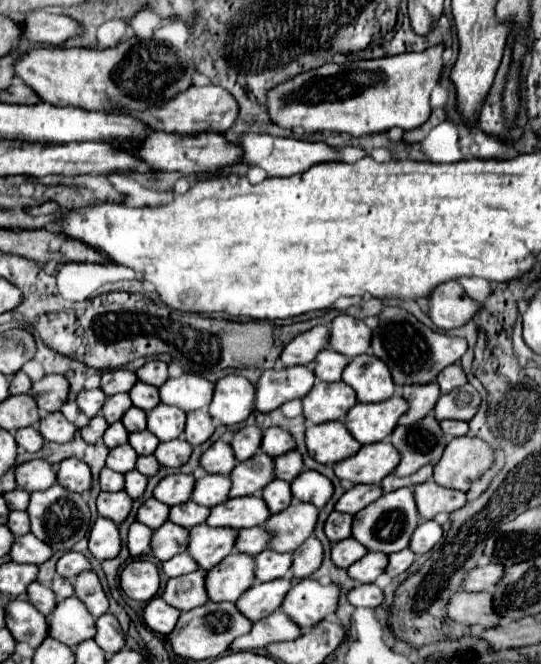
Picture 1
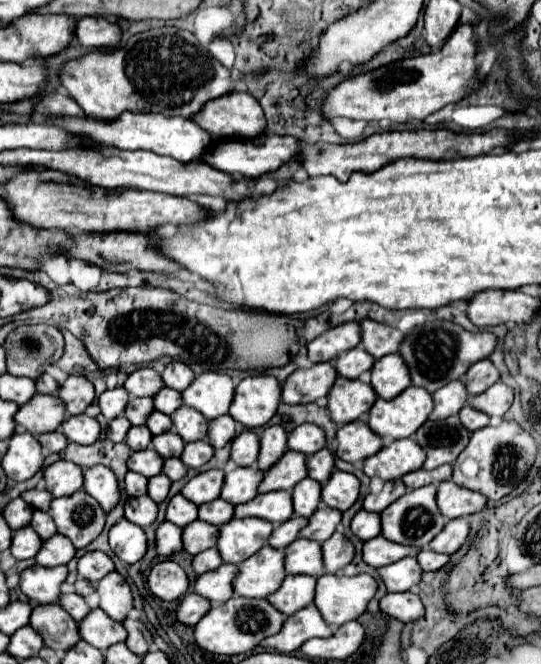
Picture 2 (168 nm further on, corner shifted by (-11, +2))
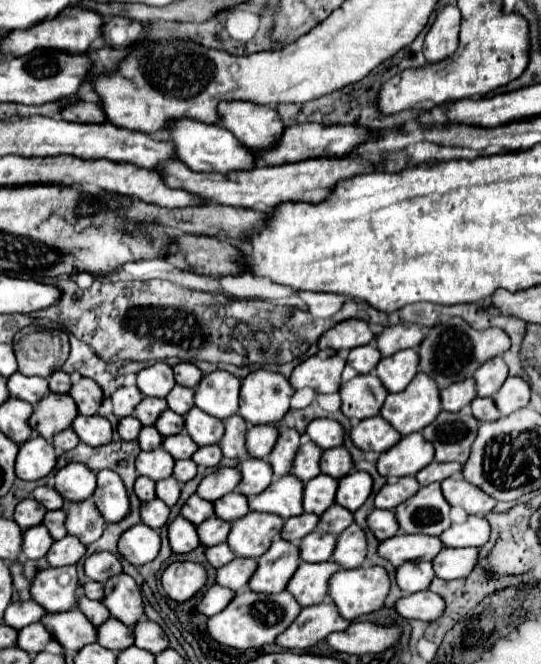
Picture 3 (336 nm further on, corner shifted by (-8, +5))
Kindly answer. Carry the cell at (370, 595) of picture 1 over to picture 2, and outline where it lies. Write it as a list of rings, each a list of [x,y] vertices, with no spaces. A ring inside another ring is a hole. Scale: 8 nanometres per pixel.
[[[403,591],[403,593],[387,593],[383,599],[379,599],[379,607],[385,615],[395,617],[403,623],[415,621],[423,615],[423,605],[417,593]]]

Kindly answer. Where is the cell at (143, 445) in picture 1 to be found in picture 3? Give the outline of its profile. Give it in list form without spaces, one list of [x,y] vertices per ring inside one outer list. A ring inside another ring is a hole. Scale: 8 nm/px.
[[[180,432],[176,436],[168,436],[164,438],[164,444],[162,448],[166,452],[170,452],[170,456],[174,460],[190,460],[192,454],[198,450],[198,444],[186,434],[186,432]]]

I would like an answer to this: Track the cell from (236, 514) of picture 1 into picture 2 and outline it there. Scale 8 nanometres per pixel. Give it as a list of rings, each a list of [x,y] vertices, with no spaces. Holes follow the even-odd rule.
[[[275,491],[275,493],[265,493],[257,495],[255,499],[235,505],[235,519],[243,517],[259,517],[269,523],[283,523],[293,517],[291,509],[291,493],[289,491]]]

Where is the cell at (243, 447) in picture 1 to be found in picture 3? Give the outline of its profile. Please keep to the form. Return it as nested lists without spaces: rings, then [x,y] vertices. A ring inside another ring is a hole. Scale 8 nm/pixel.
[[[292,428],[282,430],[272,454],[268,456],[268,462],[274,468],[274,478],[276,480],[286,476],[292,470],[292,462],[294,462],[294,456],[296,456],[298,448],[300,448],[300,432],[292,430]]]

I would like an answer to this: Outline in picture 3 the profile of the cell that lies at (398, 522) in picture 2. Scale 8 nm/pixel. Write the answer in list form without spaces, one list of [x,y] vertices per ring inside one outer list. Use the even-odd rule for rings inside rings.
[[[440,484],[418,490],[416,498],[408,498],[404,506],[396,506],[400,530],[406,534],[440,536],[450,528],[450,504],[444,500]]]

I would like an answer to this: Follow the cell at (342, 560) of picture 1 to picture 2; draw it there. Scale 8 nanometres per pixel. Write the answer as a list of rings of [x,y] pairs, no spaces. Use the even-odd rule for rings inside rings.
[[[379,535],[379,537],[373,537],[363,543],[363,561],[377,569],[377,567],[389,565],[393,561],[399,561],[401,557],[407,557],[409,551],[411,549],[407,549],[405,545],[395,545]]]

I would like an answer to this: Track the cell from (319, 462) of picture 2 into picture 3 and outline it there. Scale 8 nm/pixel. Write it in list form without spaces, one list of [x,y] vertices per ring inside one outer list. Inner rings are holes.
[[[338,446],[338,448],[332,448],[332,450],[324,450],[320,466],[322,466],[324,474],[328,474],[332,478],[344,478],[352,470],[354,462],[352,462],[350,452],[346,448]]]

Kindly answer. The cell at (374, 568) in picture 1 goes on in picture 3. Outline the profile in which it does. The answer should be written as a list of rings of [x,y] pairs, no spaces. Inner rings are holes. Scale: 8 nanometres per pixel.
[[[406,562],[396,570],[396,582],[408,594],[428,590],[434,576],[432,562]]]

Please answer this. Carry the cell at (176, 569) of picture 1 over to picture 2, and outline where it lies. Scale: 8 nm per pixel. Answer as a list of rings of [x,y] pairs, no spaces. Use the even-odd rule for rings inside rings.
[[[211,547],[211,549],[205,549],[205,551],[197,553],[197,555],[193,557],[193,561],[191,561],[191,567],[193,567],[195,573],[201,575],[201,573],[207,573],[207,571],[217,569],[221,563],[223,563],[223,561],[221,561],[217,549]]]

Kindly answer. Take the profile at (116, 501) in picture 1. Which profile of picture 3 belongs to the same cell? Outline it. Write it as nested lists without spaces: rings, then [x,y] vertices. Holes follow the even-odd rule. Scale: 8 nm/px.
[[[156,498],[156,500],[152,500],[152,502],[144,502],[144,504],[142,504],[140,516],[142,516],[142,522],[144,522],[146,526],[160,530],[160,528],[166,524],[168,516],[170,516],[170,508]]]

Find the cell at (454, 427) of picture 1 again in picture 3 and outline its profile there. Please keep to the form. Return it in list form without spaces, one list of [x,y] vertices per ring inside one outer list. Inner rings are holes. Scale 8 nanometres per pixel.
[[[476,398],[470,408],[472,408],[474,418],[478,420],[498,420],[500,418],[500,412],[492,398]]]

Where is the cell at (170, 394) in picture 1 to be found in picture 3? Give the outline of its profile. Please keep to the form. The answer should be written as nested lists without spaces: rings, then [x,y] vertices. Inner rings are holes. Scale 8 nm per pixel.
[[[224,370],[206,374],[196,386],[196,406],[214,418],[230,418],[238,412],[240,380]]]

